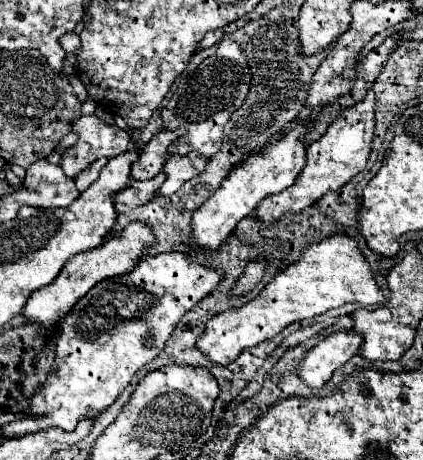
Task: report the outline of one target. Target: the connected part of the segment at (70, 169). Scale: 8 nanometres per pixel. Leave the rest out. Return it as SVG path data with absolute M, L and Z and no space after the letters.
M82 115L74 121L72 131L78 133L78 143L62 155L62 171L66 177L76 179L78 173L88 169L98 157L116 157L128 151L132 139L116 125L102 123L96 115Z

